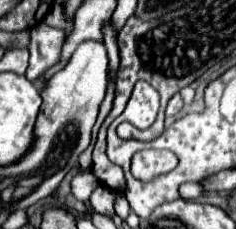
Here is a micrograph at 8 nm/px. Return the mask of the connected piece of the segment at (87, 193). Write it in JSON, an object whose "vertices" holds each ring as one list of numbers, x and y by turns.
{"vertices":[[87,171,79,174,75,176,71,182,72,194,77,200,85,202,89,200,98,184,99,181,95,175,93,175,93,172]]}

